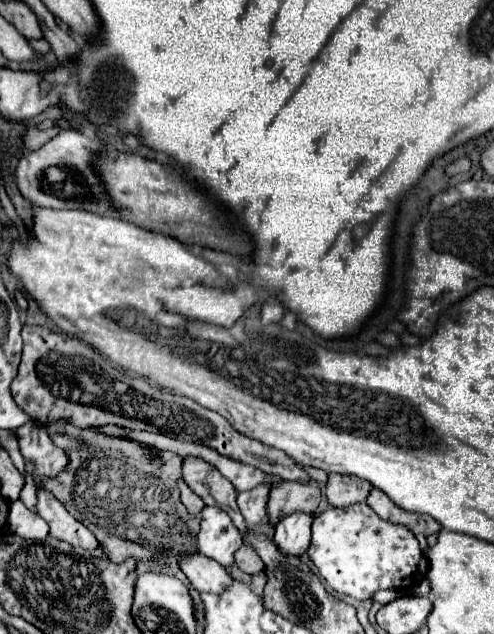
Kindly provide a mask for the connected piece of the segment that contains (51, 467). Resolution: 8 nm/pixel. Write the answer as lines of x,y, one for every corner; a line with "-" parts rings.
29,421
17,429
17,435
21,455
35,463
35,481
39,481
39,477
55,477
63,469
63,465
67,465
67,455
53,445
43,425
35,425
35,421

